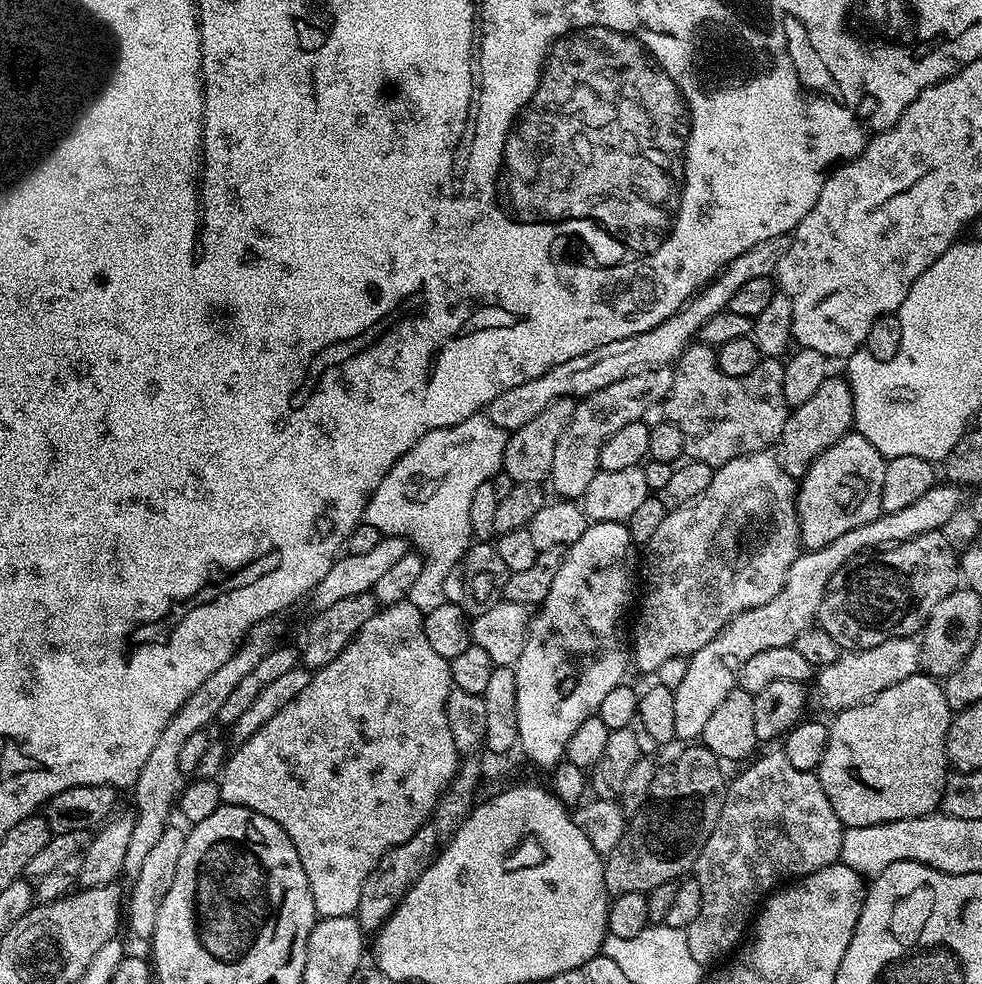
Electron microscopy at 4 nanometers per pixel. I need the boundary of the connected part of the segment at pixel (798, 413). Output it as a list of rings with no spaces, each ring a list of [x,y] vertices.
[[[829,375],[828,379],[822,382],[822,386],[818,386],[810,402],[793,408],[788,413],[786,426],[778,441],[778,449],[780,448],[778,459],[782,470],[793,478],[803,477],[816,457],[822,455],[830,446],[834,446],[834,442],[838,442],[853,431],[853,414],[854,402],[847,379],[843,375]]]

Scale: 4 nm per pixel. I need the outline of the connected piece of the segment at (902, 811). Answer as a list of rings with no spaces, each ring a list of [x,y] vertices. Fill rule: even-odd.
[[[915,674],[882,690],[864,703],[837,711],[828,724],[826,754],[818,775],[834,814],[845,828],[861,828],[886,822],[909,820],[933,815],[940,808],[940,799],[950,775],[946,754],[946,734],[954,710],[946,702],[943,687],[927,674]]]

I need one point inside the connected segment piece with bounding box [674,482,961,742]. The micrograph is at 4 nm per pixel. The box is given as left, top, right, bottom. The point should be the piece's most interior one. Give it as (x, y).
(711, 673)

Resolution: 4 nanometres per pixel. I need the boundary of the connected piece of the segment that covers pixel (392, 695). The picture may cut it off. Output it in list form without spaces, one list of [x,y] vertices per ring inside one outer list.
[[[409,600],[381,607],[358,630],[358,634],[325,668],[311,673],[306,690],[294,698],[294,702],[286,702],[254,738],[239,745],[229,755],[224,770],[218,777],[220,798],[226,804],[240,804],[243,808],[254,810],[282,826],[294,846],[298,850],[298,858],[302,862],[302,870],[306,870],[306,882],[310,882],[310,894],[314,898],[316,915],[320,918],[342,918],[355,913],[358,898],[362,898],[362,886],[366,886],[366,878],[374,866],[391,848],[406,842],[423,824],[432,819],[438,798],[446,790],[446,786],[456,776],[456,769],[462,759],[460,751],[454,746],[454,734],[450,734],[450,722],[446,722],[446,698],[452,693],[452,669],[450,662],[437,654],[426,642],[424,633],[425,613],[418,610]]]

